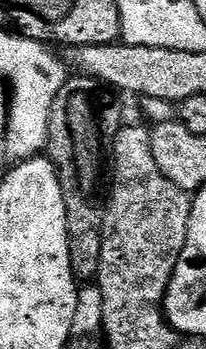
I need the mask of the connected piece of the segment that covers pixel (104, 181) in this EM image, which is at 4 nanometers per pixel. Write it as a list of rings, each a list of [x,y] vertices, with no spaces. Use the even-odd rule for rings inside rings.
[[[69,77],[63,89],[59,89],[49,114],[47,155],[55,165],[59,185],[63,189],[71,269],[81,281],[89,281],[96,276],[103,251],[101,234],[105,211],[109,207],[113,142],[123,126],[121,103],[117,98],[118,92],[105,86],[100,79]]]

